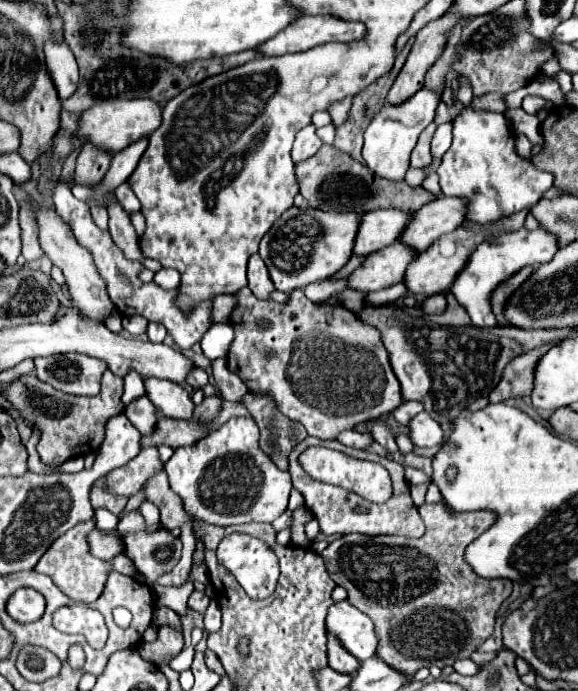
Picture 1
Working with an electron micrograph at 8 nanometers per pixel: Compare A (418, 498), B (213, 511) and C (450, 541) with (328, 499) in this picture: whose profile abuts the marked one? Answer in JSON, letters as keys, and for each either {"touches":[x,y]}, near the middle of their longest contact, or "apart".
{"A":{"touches":[411,497]},"B":{"touches":[291,478]},"C":{"touches":[391,535]}}

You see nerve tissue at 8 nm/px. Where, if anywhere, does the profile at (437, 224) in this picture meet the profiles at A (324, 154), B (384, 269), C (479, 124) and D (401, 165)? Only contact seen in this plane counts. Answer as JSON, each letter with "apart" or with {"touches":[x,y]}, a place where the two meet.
{"A":{"touches":[424,204]},"B":{"touches":[409,246]},"C":{"touches":[459,198]},"D":"apart"}

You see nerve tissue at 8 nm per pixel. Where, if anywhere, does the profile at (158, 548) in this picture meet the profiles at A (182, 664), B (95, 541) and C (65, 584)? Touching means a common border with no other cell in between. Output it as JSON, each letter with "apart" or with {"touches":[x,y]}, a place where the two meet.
{"A":"apart","B":{"touches":[123,543]},"C":{"touches":[133,562]}}

